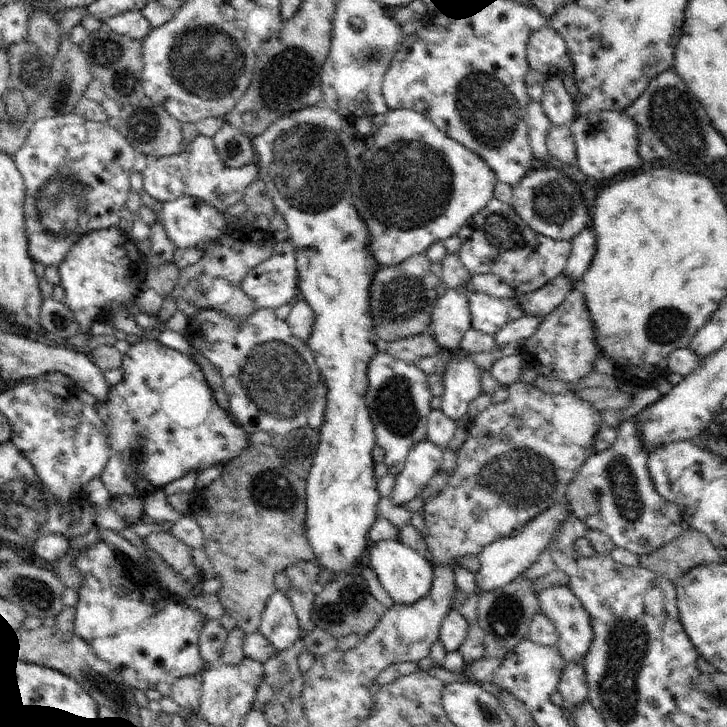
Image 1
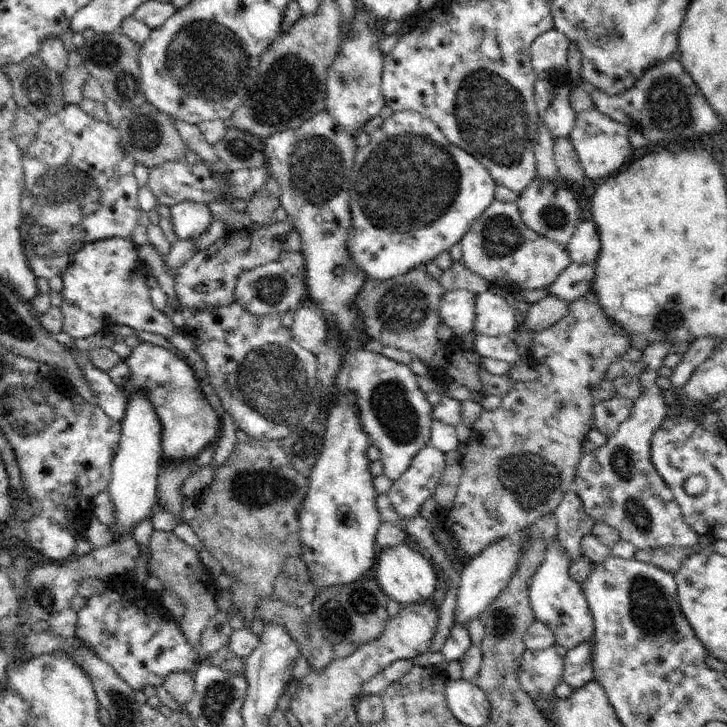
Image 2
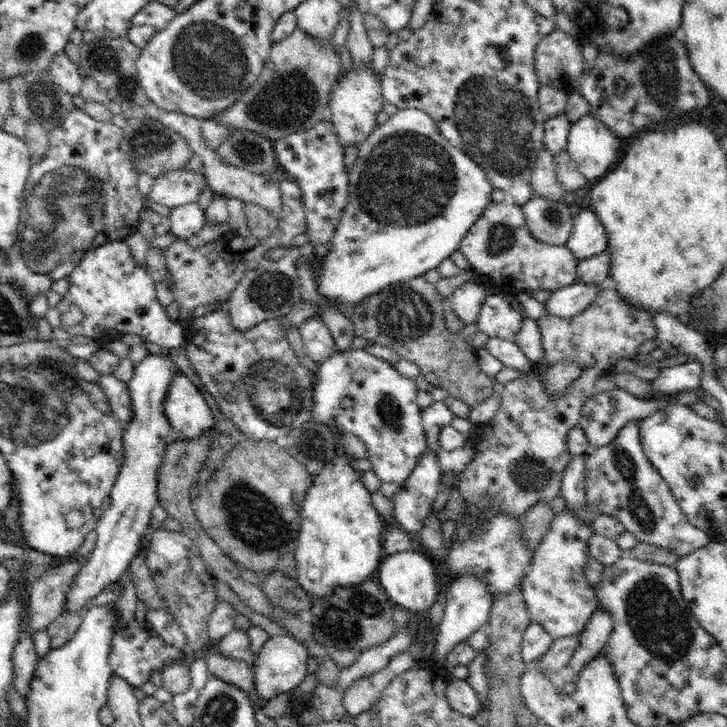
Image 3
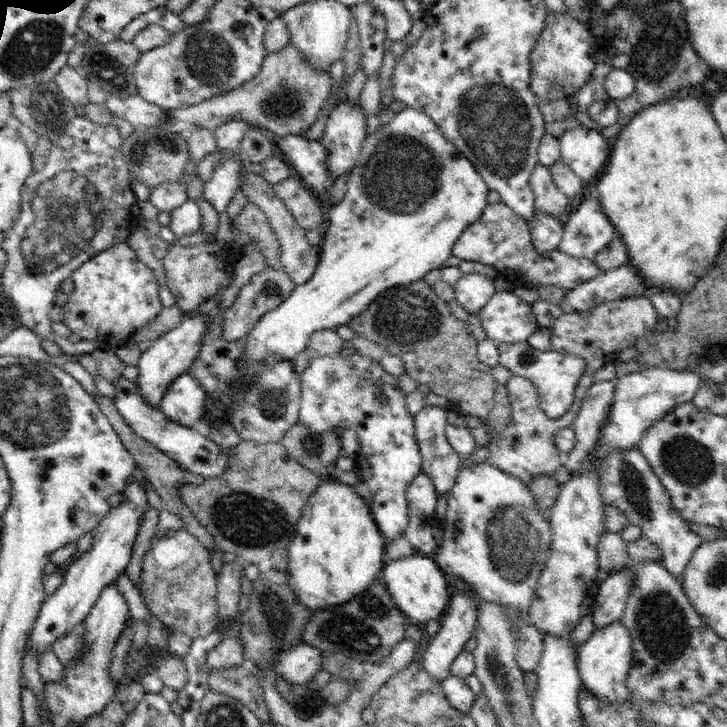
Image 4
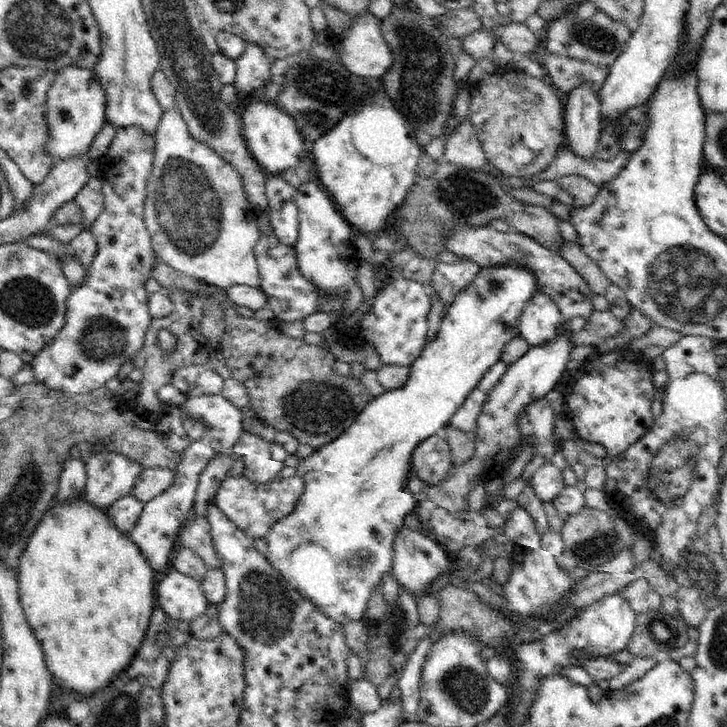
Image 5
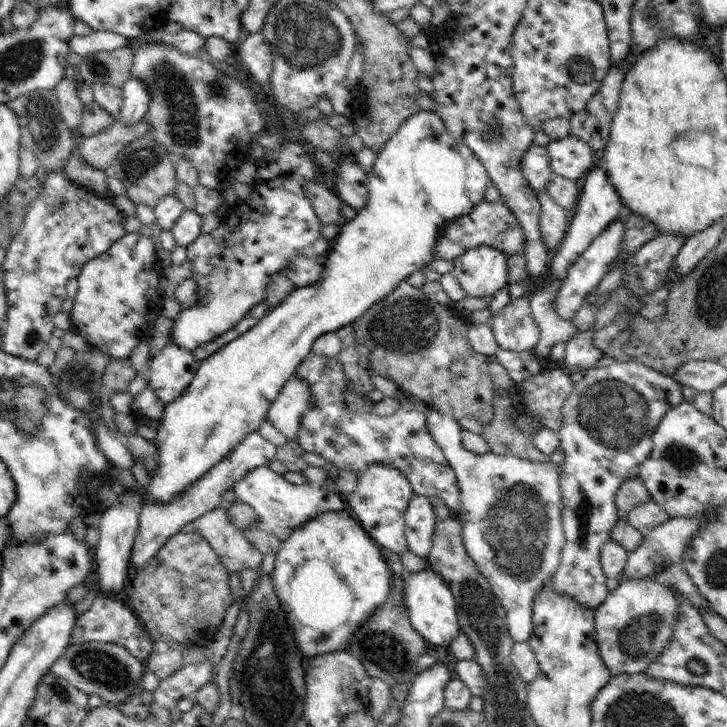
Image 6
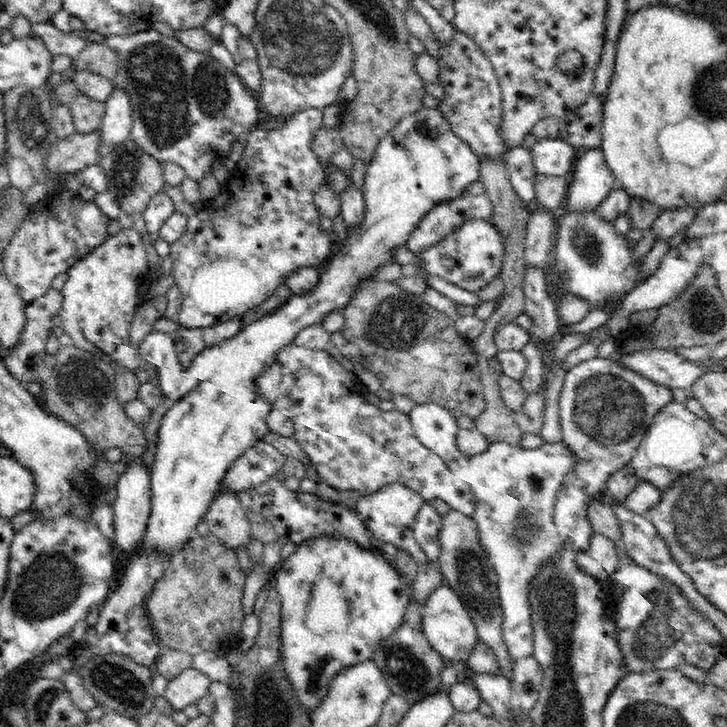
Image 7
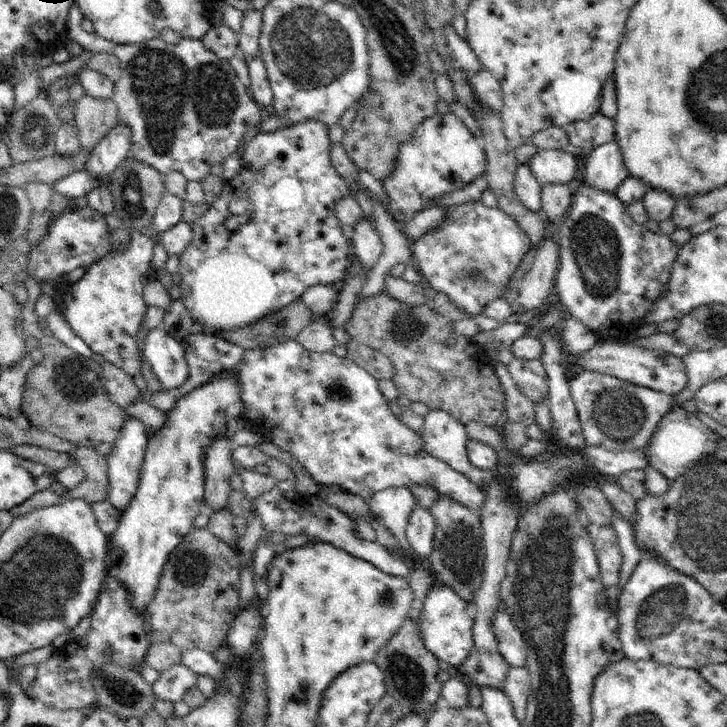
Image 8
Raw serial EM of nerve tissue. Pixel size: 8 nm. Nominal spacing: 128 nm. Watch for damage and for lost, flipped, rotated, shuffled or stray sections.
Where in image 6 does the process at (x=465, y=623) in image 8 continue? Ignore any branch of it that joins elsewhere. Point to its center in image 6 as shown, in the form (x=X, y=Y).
(x=432, y=609)

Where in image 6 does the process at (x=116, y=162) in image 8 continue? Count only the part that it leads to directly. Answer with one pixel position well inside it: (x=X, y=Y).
(x=137, y=102)

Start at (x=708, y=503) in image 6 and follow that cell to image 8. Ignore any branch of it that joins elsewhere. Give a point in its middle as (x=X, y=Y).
(x=681, y=441)

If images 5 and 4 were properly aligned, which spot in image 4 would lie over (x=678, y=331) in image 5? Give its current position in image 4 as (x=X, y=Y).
(x=41, y=360)

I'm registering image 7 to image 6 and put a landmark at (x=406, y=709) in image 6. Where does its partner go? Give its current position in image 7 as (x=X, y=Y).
(x=415, y=713)

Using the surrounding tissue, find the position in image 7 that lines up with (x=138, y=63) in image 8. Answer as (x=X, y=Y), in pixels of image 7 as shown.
(x=129, y=59)

